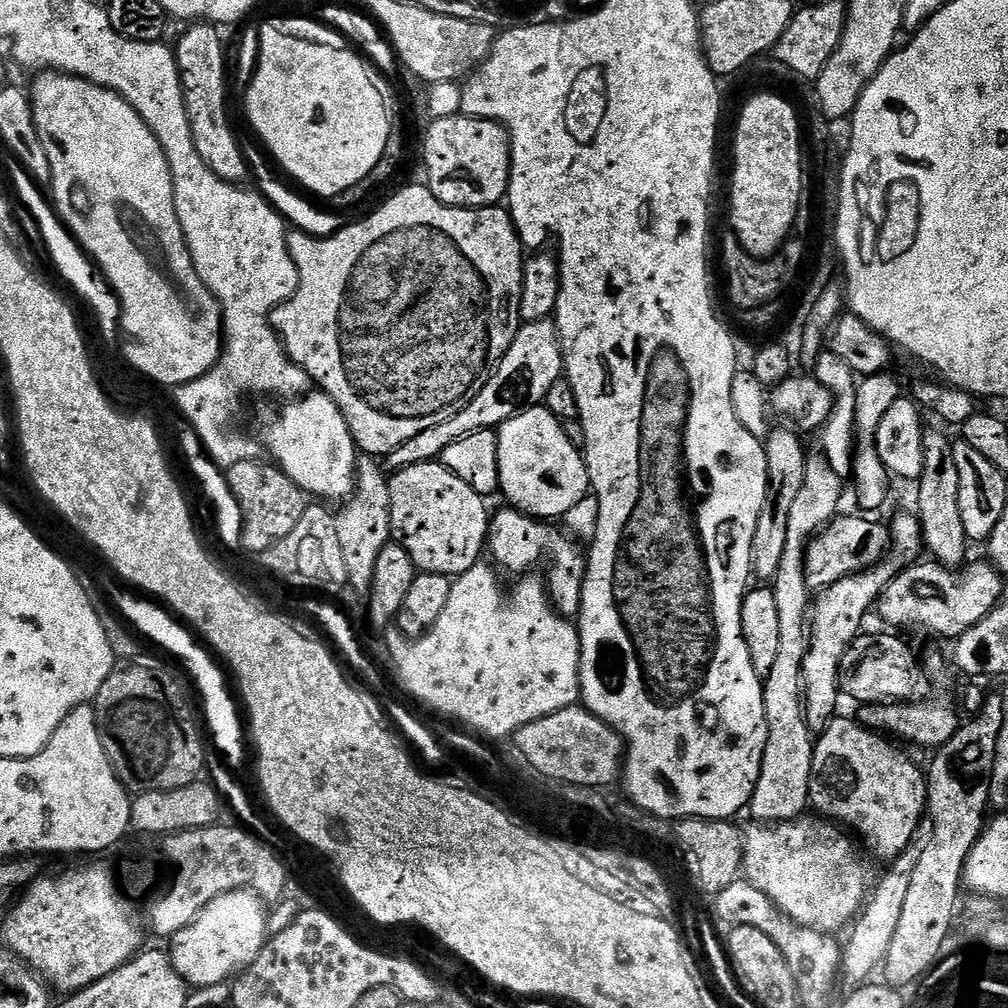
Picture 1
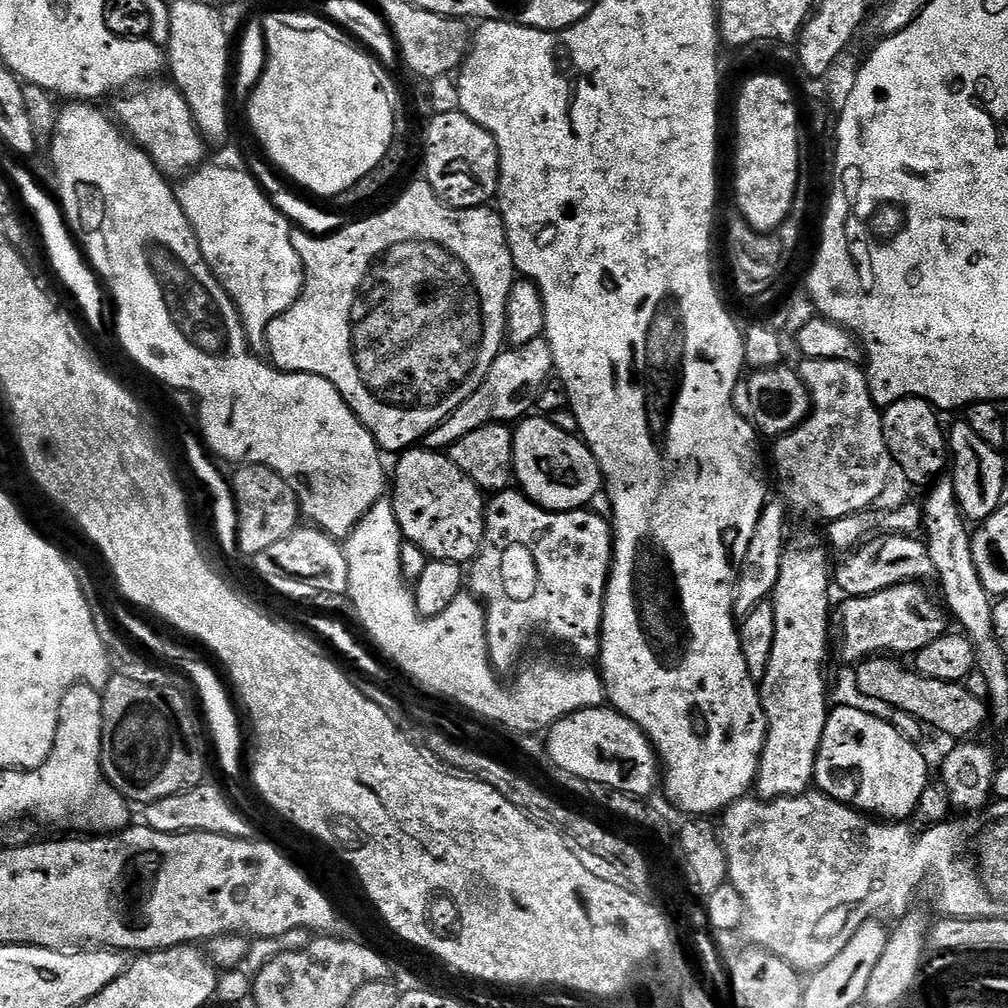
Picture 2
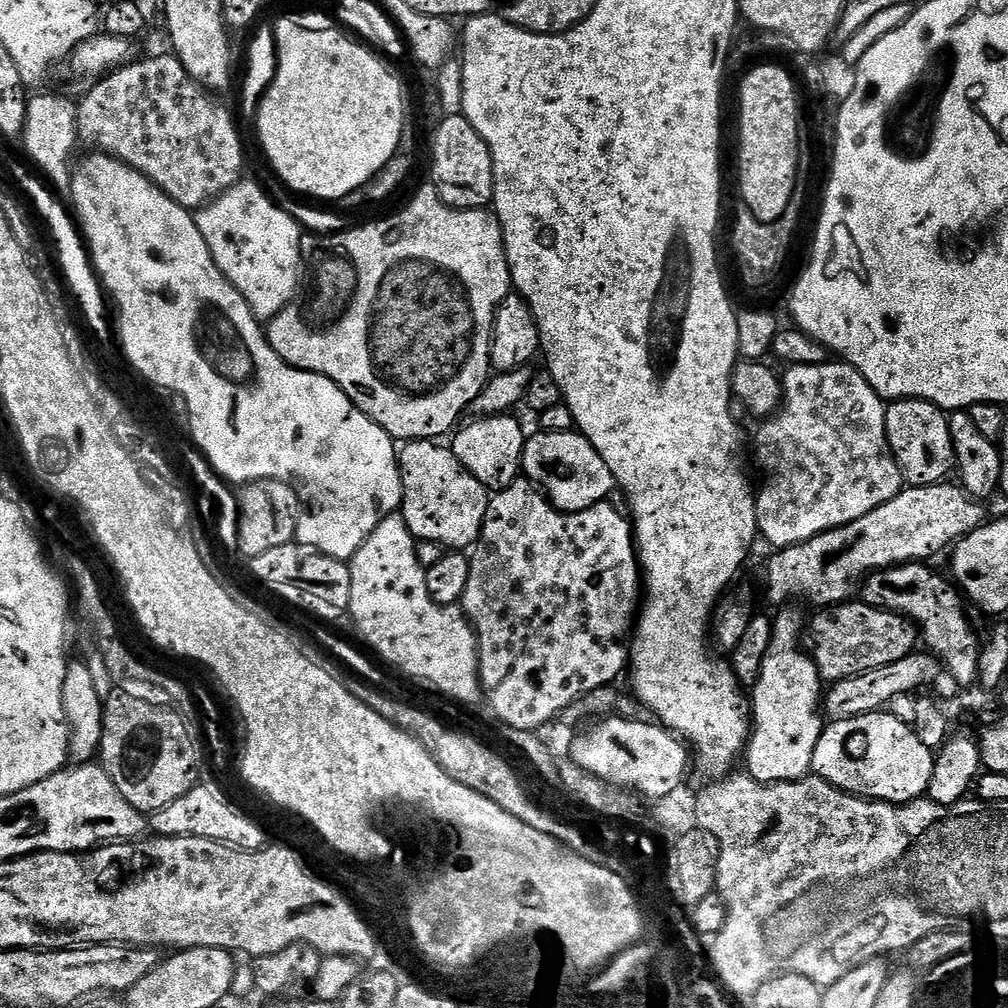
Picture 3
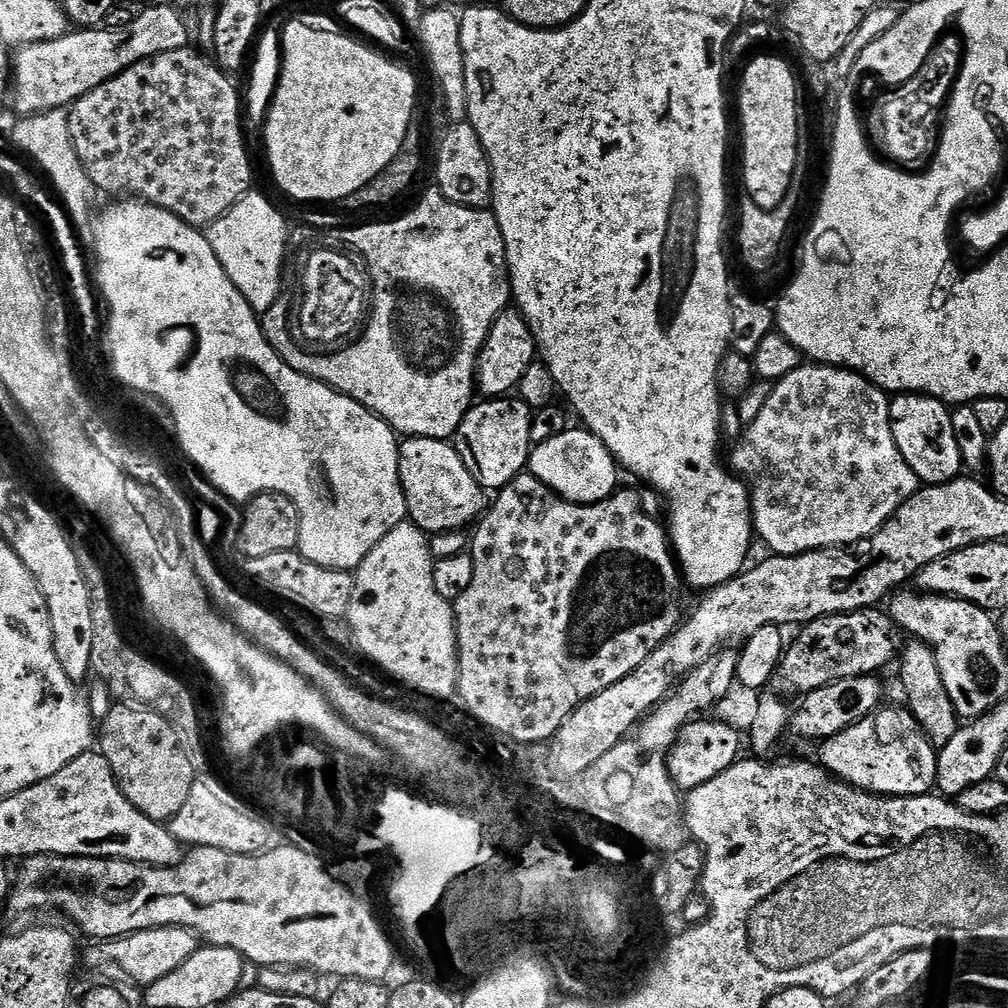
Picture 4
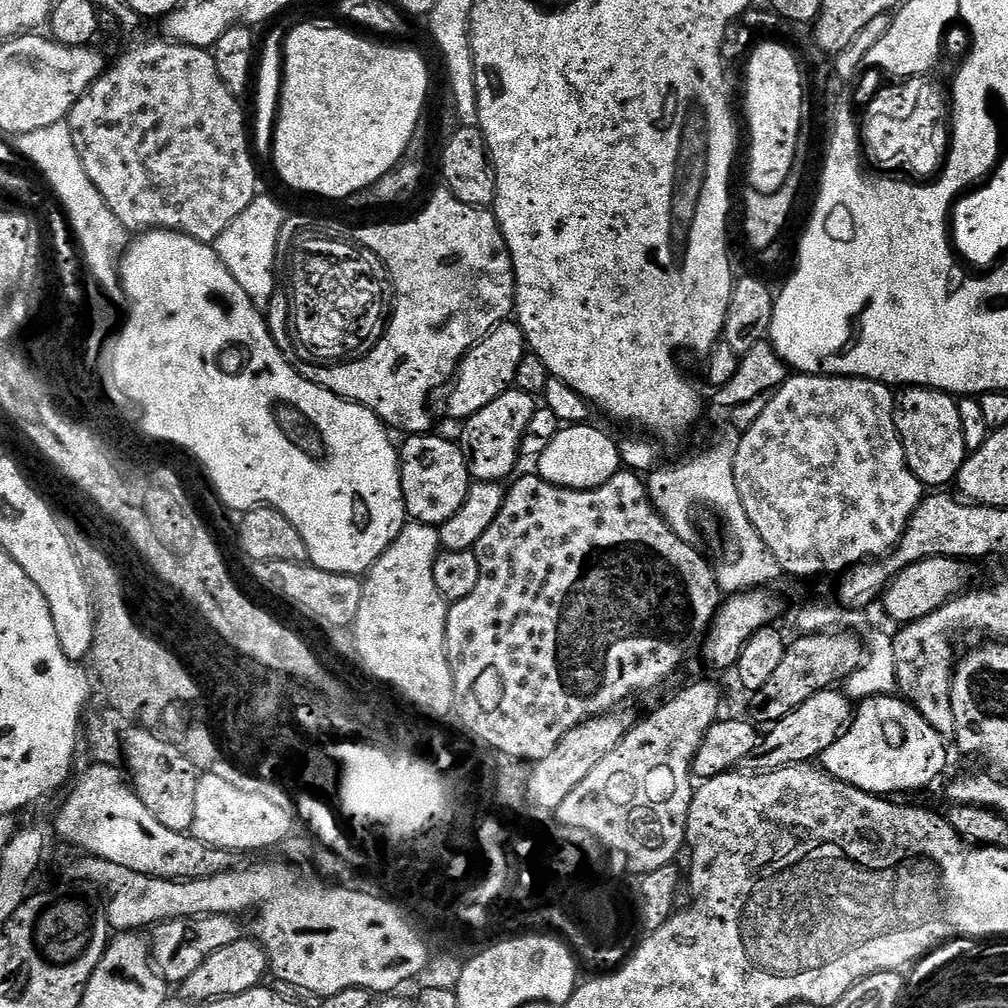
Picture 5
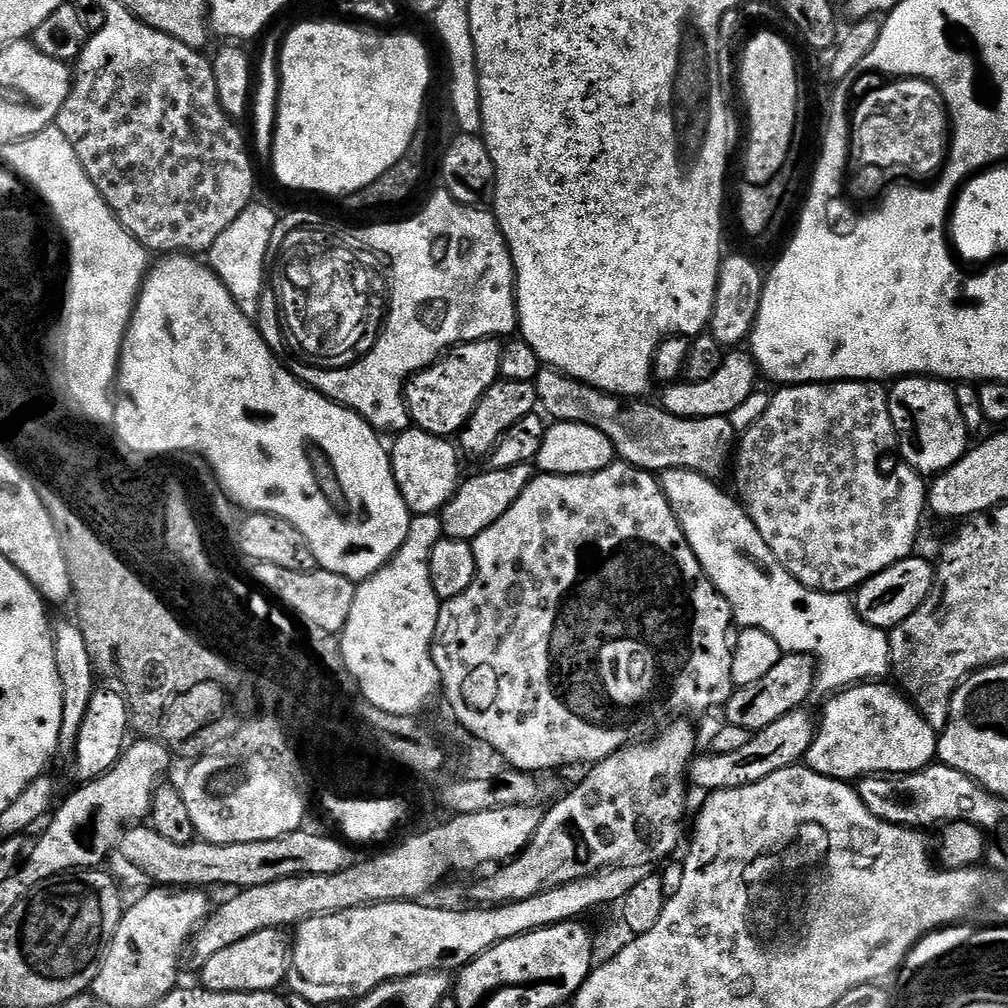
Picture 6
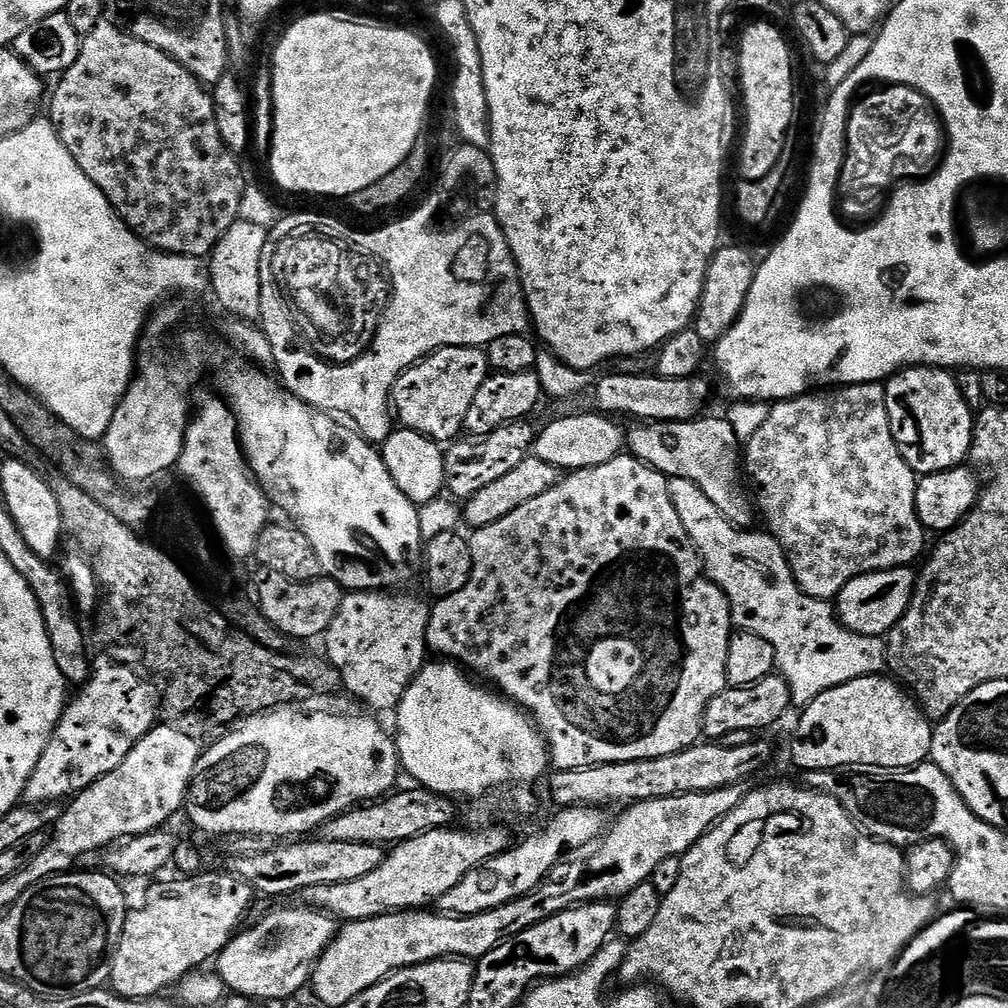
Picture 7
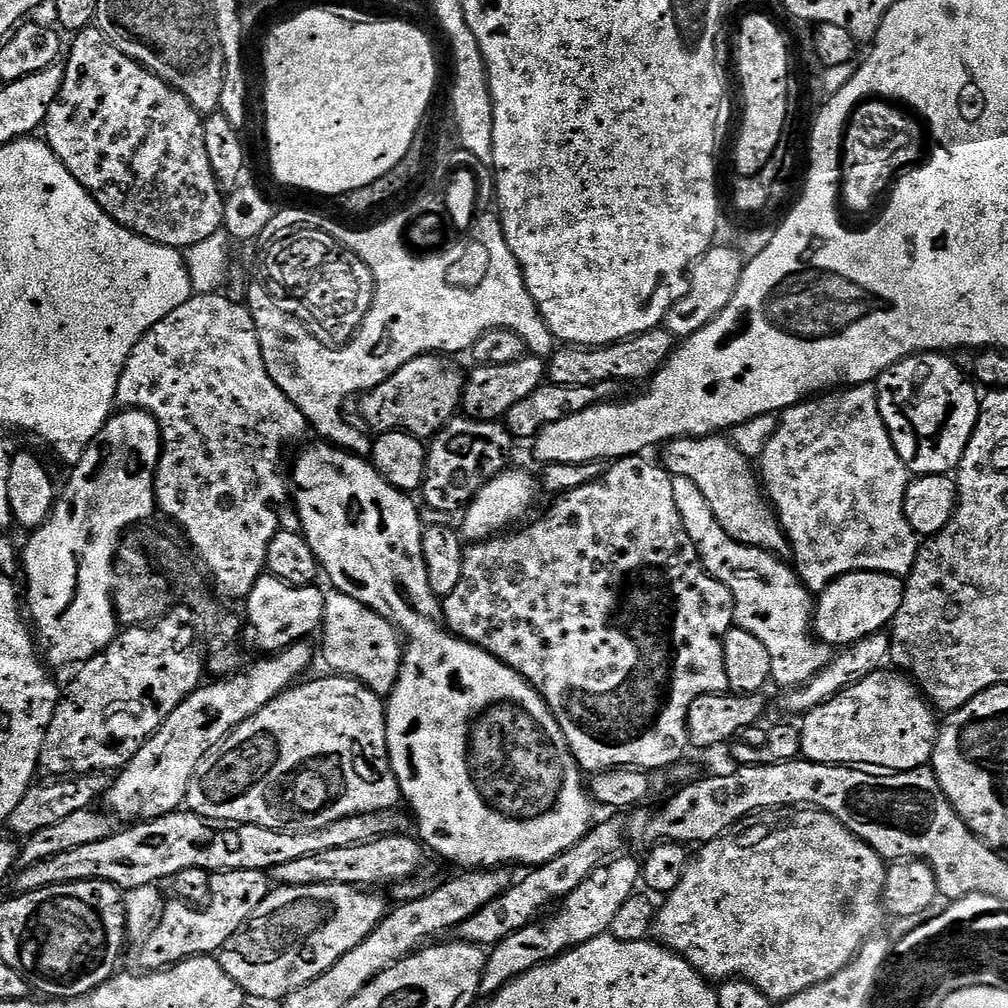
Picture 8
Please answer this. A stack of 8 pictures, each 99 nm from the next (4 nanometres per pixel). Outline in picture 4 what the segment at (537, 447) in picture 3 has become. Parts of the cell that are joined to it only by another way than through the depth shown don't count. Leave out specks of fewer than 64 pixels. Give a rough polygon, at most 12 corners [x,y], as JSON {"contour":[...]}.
{"contour":[[580,426],[535,445],[528,468],[572,504],[618,488],[615,458]]}

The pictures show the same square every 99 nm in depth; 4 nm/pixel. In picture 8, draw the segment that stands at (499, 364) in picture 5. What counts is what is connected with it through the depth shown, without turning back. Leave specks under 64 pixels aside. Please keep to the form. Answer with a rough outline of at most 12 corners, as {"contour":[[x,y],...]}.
{"contour":[[419,356],[363,393],[373,433],[421,440],[457,419],[465,373]]}

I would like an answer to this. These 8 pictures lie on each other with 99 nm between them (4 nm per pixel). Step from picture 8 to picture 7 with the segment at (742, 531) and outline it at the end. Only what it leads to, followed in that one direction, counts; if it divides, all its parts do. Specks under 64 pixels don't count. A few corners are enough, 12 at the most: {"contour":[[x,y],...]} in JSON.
{"contour":[[727,418],[633,423],[627,451],[737,528],[754,504]]}

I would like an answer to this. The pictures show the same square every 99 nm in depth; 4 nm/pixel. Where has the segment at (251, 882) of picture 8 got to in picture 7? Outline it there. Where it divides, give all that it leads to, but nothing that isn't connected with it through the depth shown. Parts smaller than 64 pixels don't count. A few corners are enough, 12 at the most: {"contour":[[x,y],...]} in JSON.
{"contour":[[231,870],[154,885],[110,981],[159,997],[215,961],[252,908]]}

